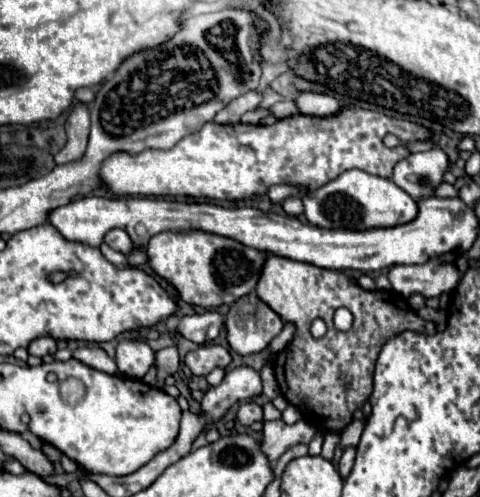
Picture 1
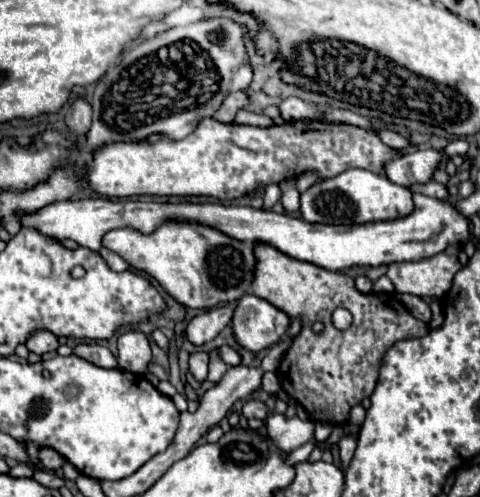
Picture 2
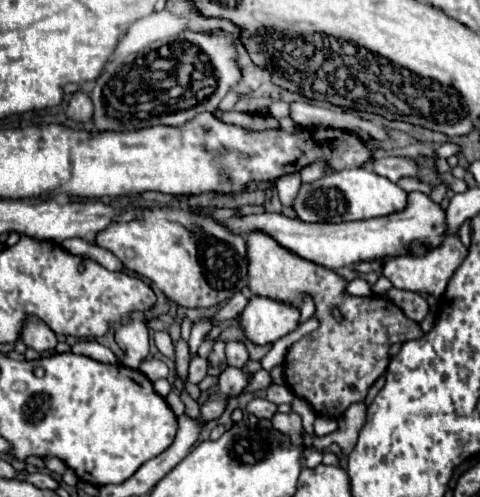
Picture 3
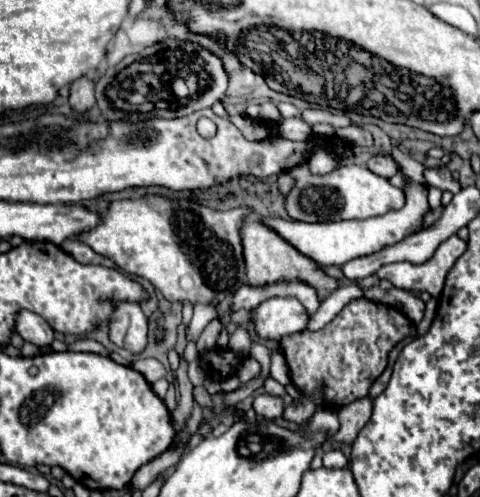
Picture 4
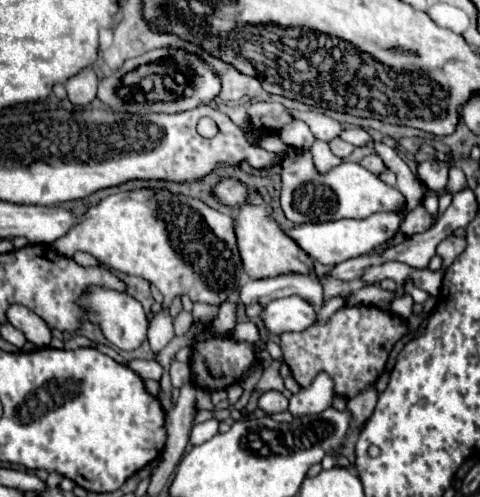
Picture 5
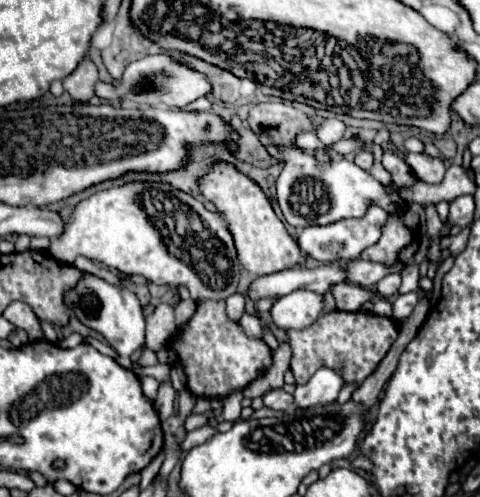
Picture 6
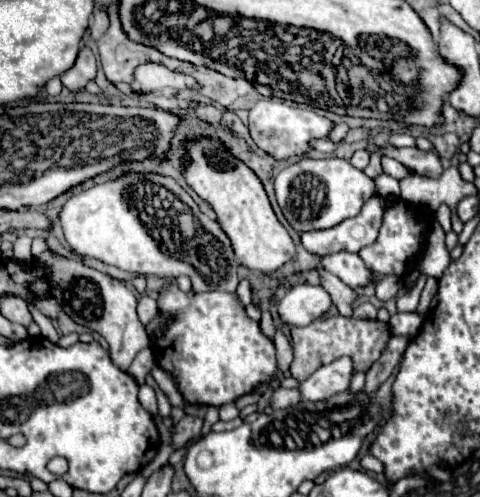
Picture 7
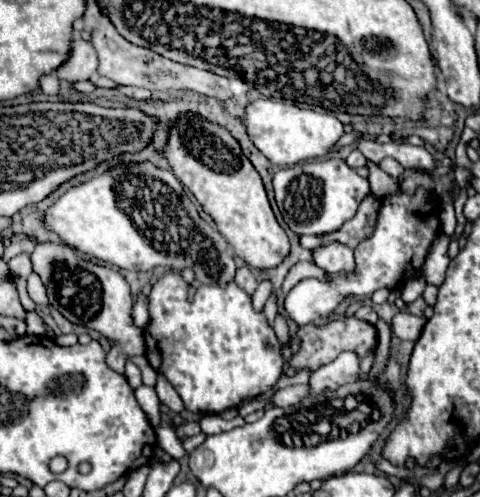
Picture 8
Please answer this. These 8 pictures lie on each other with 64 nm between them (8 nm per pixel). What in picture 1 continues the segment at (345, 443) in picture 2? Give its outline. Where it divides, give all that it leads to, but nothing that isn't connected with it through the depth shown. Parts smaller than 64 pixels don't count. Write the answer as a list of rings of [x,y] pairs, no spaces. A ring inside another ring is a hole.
[[[350,446],[350,448],[344,448],[342,452],[342,458],[340,458],[340,466],[338,466],[338,472],[342,478],[346,478],[352,470],[352,464],[354,464],[354,456],[356,456],[356,448]]]

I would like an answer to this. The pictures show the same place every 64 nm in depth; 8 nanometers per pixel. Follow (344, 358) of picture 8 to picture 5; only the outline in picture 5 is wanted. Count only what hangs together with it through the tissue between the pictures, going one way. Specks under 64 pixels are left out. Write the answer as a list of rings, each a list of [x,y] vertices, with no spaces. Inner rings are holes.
[[[320,372],[312,384],[308,388],[302,388],[298,394],[294,394],[290,398],[290,412],[294,416],[304,416],[304,414],[314,414],[314,412],[322,412],[324,408],[332,406],[336,392],[334,392],[334,384],[332,378],[324,372]]]

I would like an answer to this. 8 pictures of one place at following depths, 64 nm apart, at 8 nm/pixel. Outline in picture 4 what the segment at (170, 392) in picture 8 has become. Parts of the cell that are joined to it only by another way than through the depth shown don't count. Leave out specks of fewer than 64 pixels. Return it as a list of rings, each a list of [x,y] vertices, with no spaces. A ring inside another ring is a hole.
[[[150,358],[150,360],[136,360],[132,364],[132,368],[138,370],[150,384],[166,376],[166,368],[158,360],[154,360],[154,358]]]

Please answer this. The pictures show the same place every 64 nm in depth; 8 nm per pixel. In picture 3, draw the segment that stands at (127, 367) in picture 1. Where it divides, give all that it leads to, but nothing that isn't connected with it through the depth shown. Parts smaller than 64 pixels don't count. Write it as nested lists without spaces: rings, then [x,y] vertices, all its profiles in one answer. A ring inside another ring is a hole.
[[[132,314],[130,320],[114,332],[114,340],[124,350],[122,364],[128,368],[136,370],[148,356],[148,328],[146,322],[136,314]]]

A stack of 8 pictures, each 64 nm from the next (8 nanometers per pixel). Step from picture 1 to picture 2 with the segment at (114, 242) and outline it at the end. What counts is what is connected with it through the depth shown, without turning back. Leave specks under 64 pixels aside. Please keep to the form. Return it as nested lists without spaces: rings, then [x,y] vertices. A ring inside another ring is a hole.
[[[166,220],[164,224],[160,224],[160,228],[156,228],[150,234],[142,234],[136,228],[116,228],[116,230],[110,230],[102,236],[102,246],[116,252],[118,256],[122,256],[132,268],[144,270],[146,274],[150,274],[154,280],[158,280],[158,284],[170,296],[176,296],[174,298],[176,302],[180,302],[188,308],[210,310],[214,306],[242,298],[252,286],[252,270],[256,264],[256,258],[252,254],[252,246],[244,244],[242,240],[232,240],[230,236],[226,236],[220,230],[210,228],[206,224]]]

